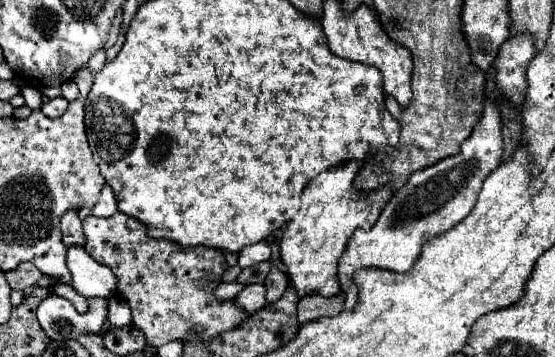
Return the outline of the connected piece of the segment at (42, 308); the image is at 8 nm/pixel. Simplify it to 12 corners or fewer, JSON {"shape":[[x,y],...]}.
{"shape":[[50,293],[38,323],[50,339],[100,333],[106,299],[90,299],[88,313]]}

